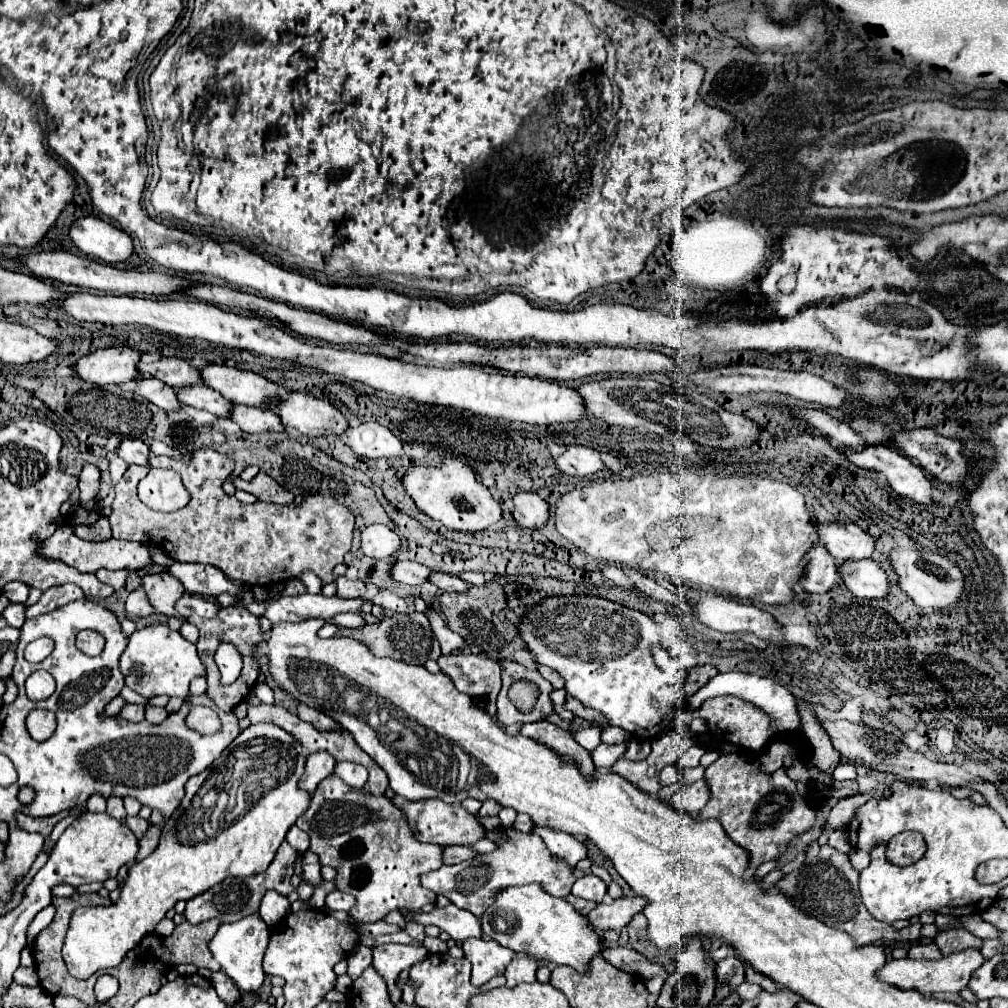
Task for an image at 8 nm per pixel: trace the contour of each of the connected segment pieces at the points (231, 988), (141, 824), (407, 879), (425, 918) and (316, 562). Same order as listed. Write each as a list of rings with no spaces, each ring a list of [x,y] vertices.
[[[222,971],[212,973],[212,985],[214,985],[218,997],[220,997],[222,1001],[226,1001],[228,1005],[240,1001],[240,991],[238,991],[238,987],[236,987],[234,981],[230,981]]]
[[[128,817],[128,819],[126,819],[126,825],[134,831],[134,835],[136,835],[138,839],[142,839],[144,833],[146,833],[146,829],[150,827],[150,821],[146,821],[146,819],[142,819],[142,817]]]
[[[330,775],[312,793],[310,807],[296,821],[296,827],[300,827],[310,835],[310,851],[314,851],[320,857],[320,863],[338,869],[336,887],[356,897],[356,907],[350,911],[350,915],[356,921],[374,923],[380,921],[392,909],[416,913],[426,903],[436,901],[436,893],[430,893],[420,885],[420,875],[426,871],[434,871],[442,865],[442,845],[420,843],[414,837],[410,825],[406,825],[406,817],[402,817],[402,809],[398,809],[392,803],[392,799],[370,795],[364,789],[352,789],[344,785],[344,781],[338,775]]]
[[[452,903],[442,909],[434,907],[430,913],[418,913],[416,921],[422,925],[436,925],[456,941],[464,941],[468,937],[482,937],[478,919]]]
[[[196,449],[192,461],[174,461],[170,457],[150,457],[152,467],[172,469],[182,475],[184,487],[190,491],[192,499],[190,503],[176,511],[176,513],[160,513],[152,511],[150,507],[142,505],[136,487],[142,477],[146,477],[146,467],[130,465],[116,485],[116,497],[112,503],[112,515],[110,515],[110,527],[112,537],[126,539],[126,541],[142,541],[152,543],[160,549],[164,549],[172,559],[178,559],[182,563],[210,563],[224,571],[230,579],[240,581],[250,587],[274,587],[274,585],[286,585],[290,579],[302,575],[304,571],[316,573],[324,583],[334,581],[332,569],[338,563],[344,563],[344,555],[352,547],[352,531],[354,531],[354,515],[340,505],[332,497],[322,495],[310,495],[306,497],[306,503],[302,507],[296,505],[276,505],[276,503],[264,503],[256,501],[250,505],[240,503],[236,497],[230,497],[222,491],[222,484],[232,474],[233,461],[224,457],[222,453],[216,453],[212,449]]]

